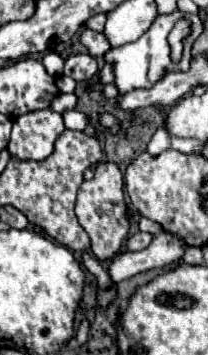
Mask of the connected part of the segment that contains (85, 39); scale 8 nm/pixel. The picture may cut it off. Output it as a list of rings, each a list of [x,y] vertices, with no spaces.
[[[93,30],[81,32],[81,44],[87,48],[93,57],[103,56],[111,48],[106,37],[101,32],[93,32]]]

